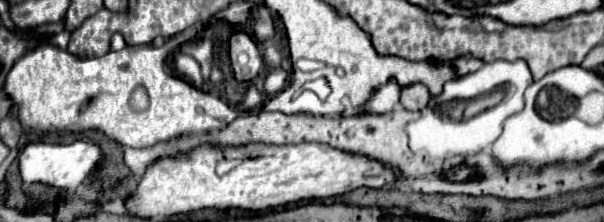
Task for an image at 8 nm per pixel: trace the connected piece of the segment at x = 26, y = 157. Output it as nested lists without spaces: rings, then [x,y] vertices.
[[[75,140],[73,144],[45,144],[33,142],[27,144],[19,154],[19,170],[25,184],[47,184],[61,190],[75,190],[81,182],[85,182],[97,168],[101,160],[101,150],[89,140]]]

